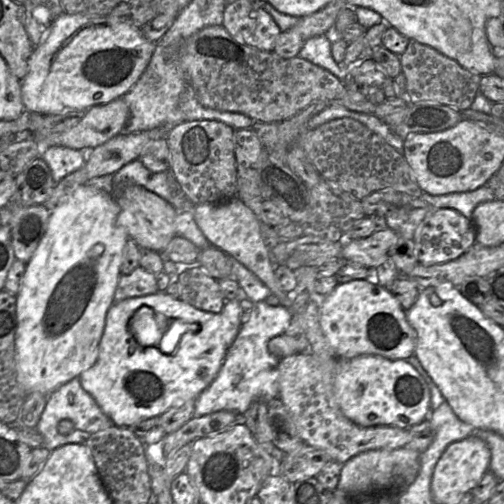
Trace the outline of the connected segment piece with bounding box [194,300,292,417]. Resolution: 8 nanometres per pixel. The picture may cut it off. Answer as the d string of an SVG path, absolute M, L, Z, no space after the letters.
M264 300L254 304L250 319L241 326L216 378L196 398L194 417L220 410L234 411L243 416L253 402L263 400L268 403L278 397L280 359L268 351L267 344L271 338L285 333L291 319L291 311L284 306L271 306Z

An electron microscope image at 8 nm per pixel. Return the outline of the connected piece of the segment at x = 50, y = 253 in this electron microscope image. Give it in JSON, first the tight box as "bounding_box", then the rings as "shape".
{"bounding_box":[15,183,128,395],"shape":[[[92,183],[79,185],[51,211],[47,230],[26,264],[24,282],[16,295],[15,362],[18,382],[26,393],[49,395],[79,377],[97,361],[106,315],[114,304],[128,239],[116,198]]]}

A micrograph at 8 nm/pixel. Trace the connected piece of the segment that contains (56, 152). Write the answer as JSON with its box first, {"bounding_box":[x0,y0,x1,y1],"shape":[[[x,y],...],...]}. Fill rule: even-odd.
{"bounding_box":[42,146,87,184],"shape":[[[48,146],[42,156],[49,166],[52,178],[57,184],[67,175],[80,169],[87,152],[62,146]]]}

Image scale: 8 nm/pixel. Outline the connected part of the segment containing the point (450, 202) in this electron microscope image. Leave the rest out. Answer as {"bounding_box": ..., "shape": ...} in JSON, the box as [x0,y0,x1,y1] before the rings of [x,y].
{"bounding_box":[420,185,496,221],"shape":[[[486,185],[472,191],[446,195],[433,196],[428,193],[423,193],[420,199],[434,208],[454,209],[471,221],[473,210],[477,205],[483,202],[496,200],[493,193]]]}

